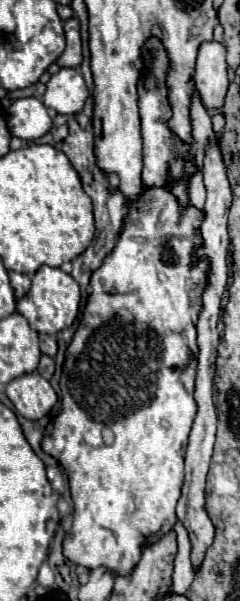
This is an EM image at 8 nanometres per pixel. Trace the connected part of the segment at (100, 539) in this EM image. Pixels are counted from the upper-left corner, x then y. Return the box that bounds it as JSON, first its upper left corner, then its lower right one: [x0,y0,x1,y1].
[41,36,209,574]

